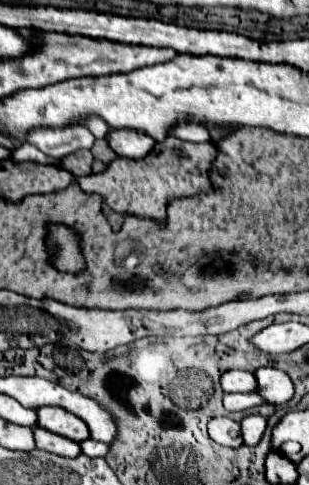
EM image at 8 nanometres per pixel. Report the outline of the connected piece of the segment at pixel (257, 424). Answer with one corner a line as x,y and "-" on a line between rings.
248,415
242,419
242,437
246,445
258,445
262,439
262,433
266,429
266,419
260,415

